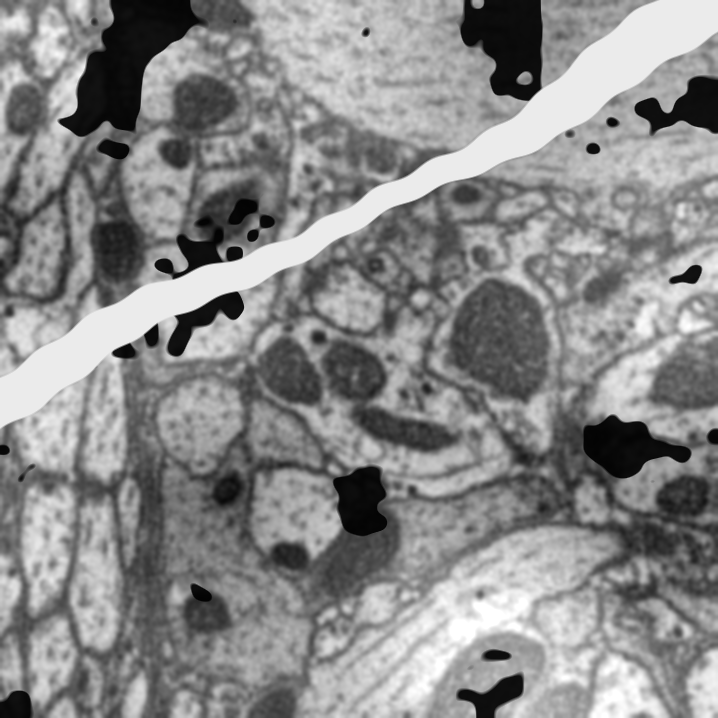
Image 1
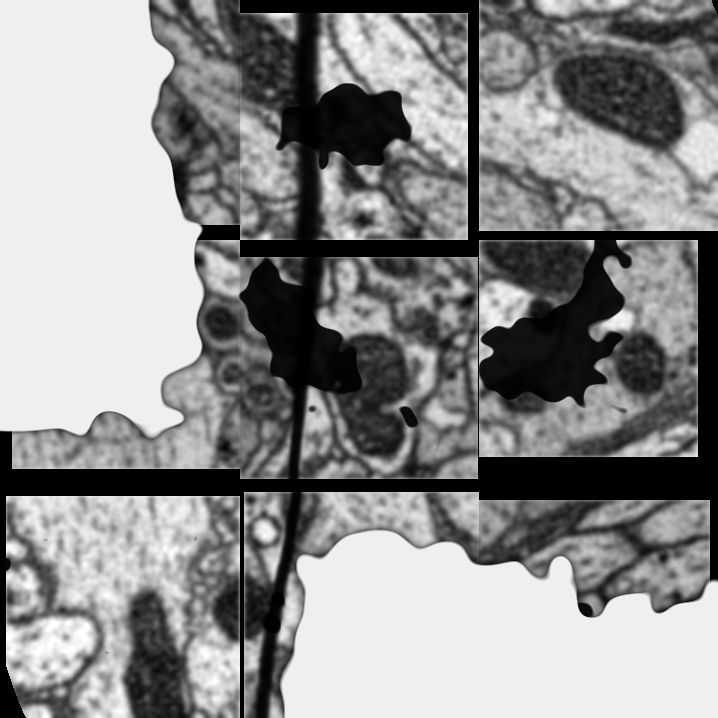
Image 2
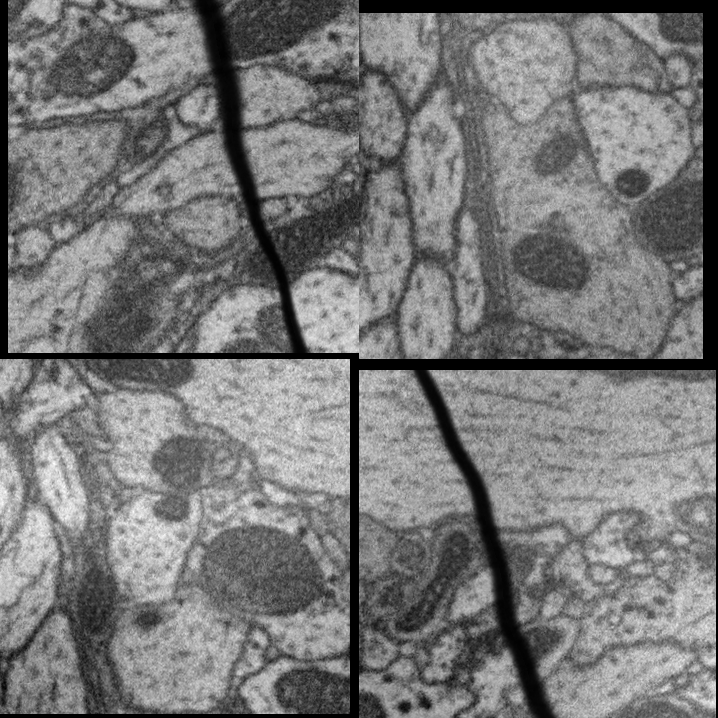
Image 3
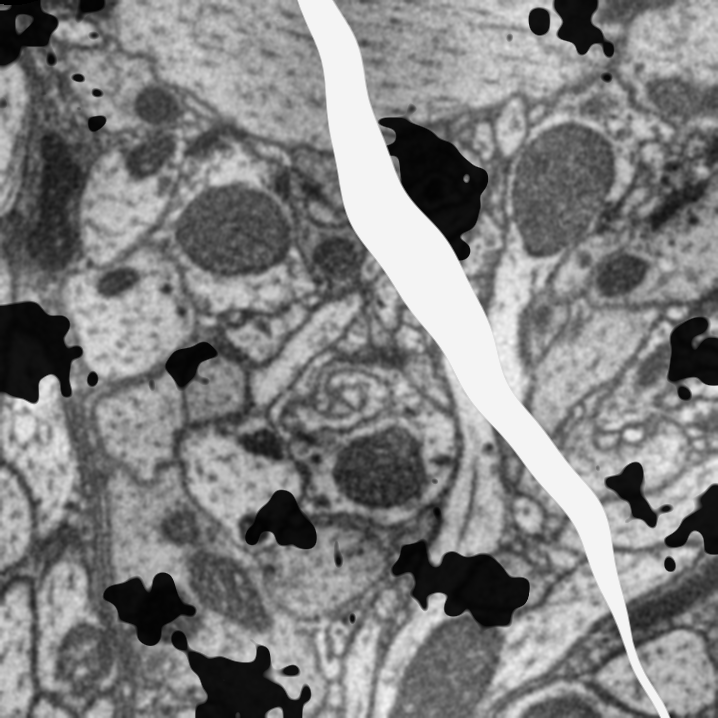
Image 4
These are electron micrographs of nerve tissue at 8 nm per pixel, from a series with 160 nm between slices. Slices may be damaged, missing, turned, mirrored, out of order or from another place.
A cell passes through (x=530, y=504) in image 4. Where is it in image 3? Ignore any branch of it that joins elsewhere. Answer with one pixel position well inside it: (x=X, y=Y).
(x=199, y=108)

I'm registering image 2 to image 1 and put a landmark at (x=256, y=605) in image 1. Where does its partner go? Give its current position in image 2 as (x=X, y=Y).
(x=610, y=324)

